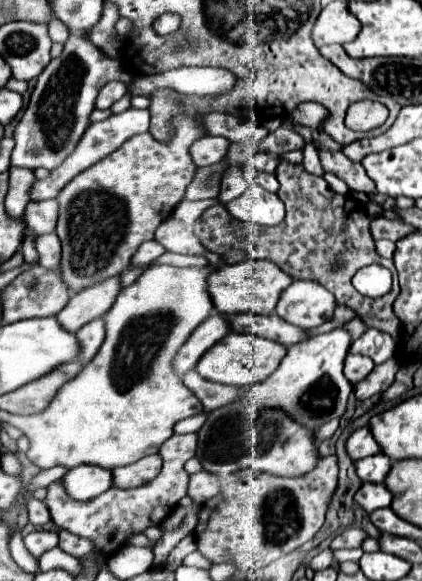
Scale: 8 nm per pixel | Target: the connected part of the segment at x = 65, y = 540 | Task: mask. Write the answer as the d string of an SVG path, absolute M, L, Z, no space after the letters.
M58 530L58 534L60 534L58 548L62 548L66 554L70 554L74 558L84 558L84 556L94 552L94 542L92 540L76 536L76 534L68 532L68 530Z

